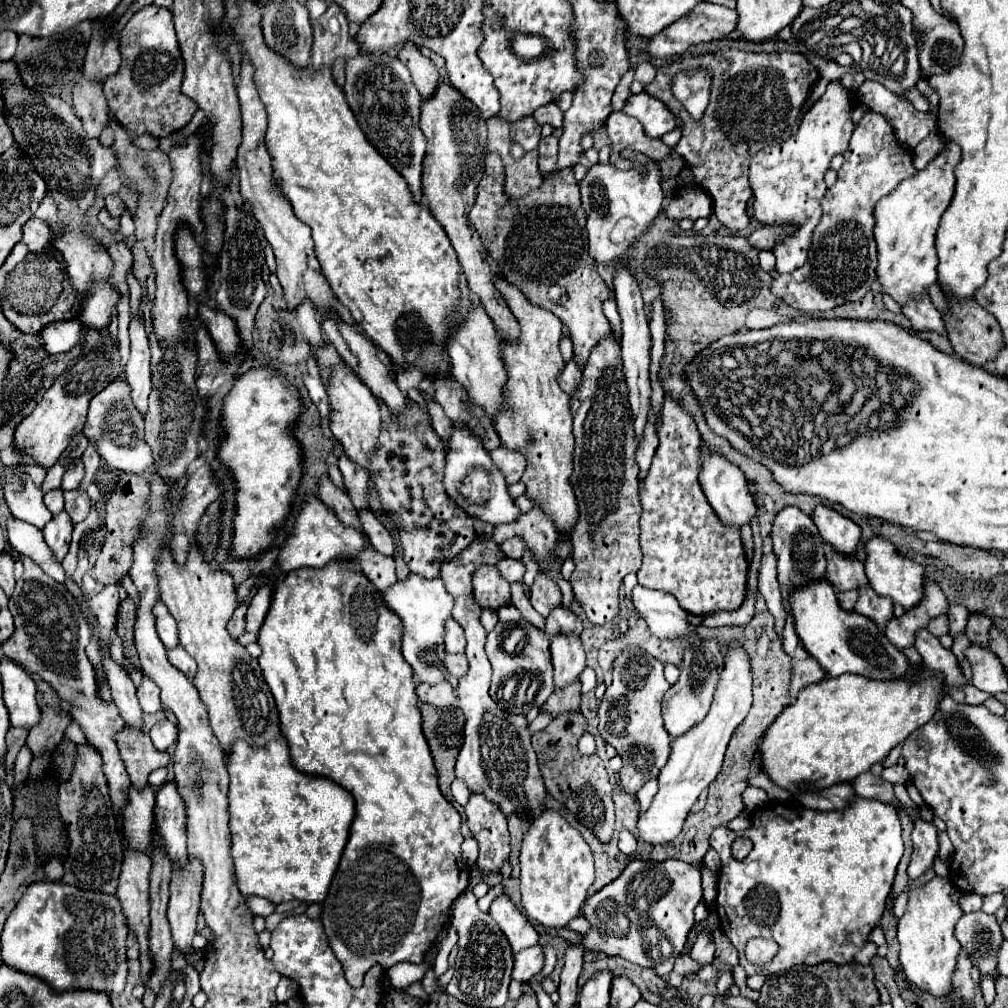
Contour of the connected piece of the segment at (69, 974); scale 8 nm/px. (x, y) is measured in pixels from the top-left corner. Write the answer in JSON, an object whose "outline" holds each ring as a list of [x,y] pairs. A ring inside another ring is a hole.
{"outline":[[[39,880],[29,884],[7,916],[1,934],[1,954],[9,966],[39,976],[53,990],[91,988],[121,994],[127,978],[127,934],[129,928],[117,896]]]}

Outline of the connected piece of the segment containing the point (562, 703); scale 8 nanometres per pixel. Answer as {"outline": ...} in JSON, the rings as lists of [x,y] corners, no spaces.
{"outline":[[[577,678],[573,684],[559,688],[557,692],[553,692],[549,696],[549,700],[541,706],[543,712],[551,712],[553,716],[559,716],[561,712],[571,712],[571,710],[579,710],[581,706],[581,680]]]}

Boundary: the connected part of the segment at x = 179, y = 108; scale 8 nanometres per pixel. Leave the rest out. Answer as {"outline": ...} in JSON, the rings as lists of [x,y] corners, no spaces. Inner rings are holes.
{"outline":[[[155,4],[141,8],[127,22],[119,42],[119,72],[103,84],[109,110],[115,114],[119,124],[135,136],[149,134],[157,140],[175,134],[177,130],[187,126],[197,112],[197,104],[193,104],[193,100],[189,100],[187,96],[181,96],[179,90],[183,76],[183,60],[177,48],[171,12],[165,8],[157,8]]]}

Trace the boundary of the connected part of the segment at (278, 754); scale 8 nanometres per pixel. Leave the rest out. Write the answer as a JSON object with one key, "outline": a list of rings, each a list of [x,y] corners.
{"outline":[[[283,738],[261,748],[235,740],[225,756],[231,780],[231,858],[239,890],[245,896],[255,894],[273,904],[287,900],[321,902],[347,844],[355,800],[335,782],[293,768]]]}

